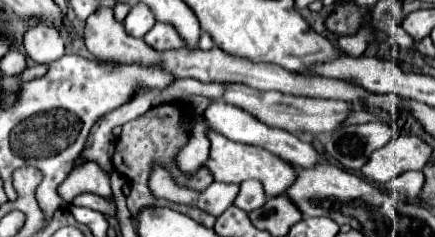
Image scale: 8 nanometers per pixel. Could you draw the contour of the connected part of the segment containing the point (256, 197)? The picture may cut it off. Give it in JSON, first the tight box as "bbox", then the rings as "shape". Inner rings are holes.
{"bbox":[234,181,266,211],"shape":[[[246,181],[240,185],[240,193],[234,201],[236,207],[240,207],[242,211],[252,211],[252,209],[262,207],[262,203],[266,203],[266,195],[264,195],[260,183]]]}

